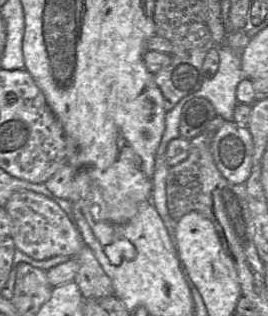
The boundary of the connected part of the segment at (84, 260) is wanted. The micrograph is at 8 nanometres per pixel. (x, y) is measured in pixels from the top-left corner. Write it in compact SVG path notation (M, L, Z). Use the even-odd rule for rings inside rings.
M84 245L79 252L77 260L79 270L74 281L84 299L102 298L114 294L110 277L105 273L94 252L87 245Z

